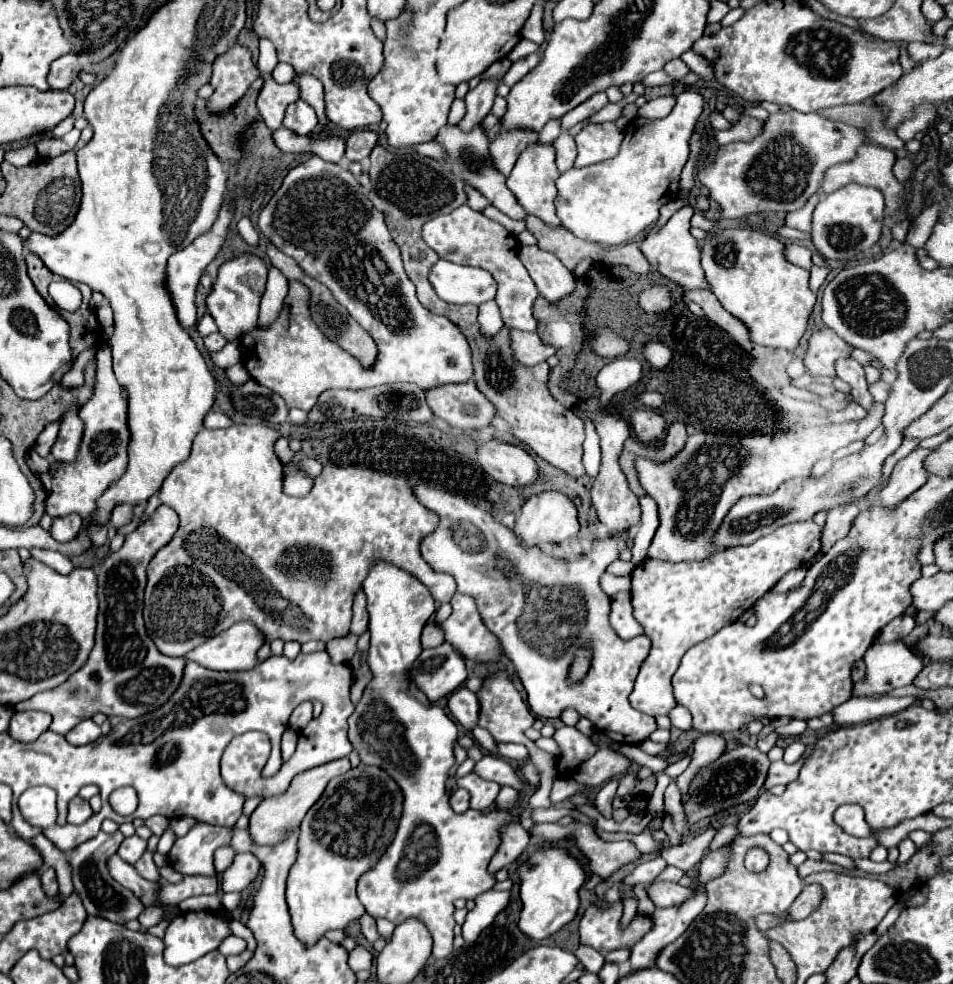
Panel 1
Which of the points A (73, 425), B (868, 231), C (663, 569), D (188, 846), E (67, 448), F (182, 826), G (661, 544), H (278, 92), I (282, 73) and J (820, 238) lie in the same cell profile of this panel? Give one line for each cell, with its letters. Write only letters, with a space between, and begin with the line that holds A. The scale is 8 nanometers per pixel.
A E
B J
C
D
F
G
H
I

